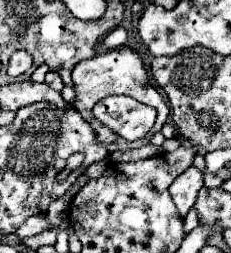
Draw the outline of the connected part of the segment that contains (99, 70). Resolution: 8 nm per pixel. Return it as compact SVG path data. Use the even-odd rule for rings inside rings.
M121 46L121 48L115 48L115 50L111 50L111 52L97 54L97 56L85 60L85 62L79 62L79 64L73 68L71 78L73 78L73 90L75 90L75 102L73 102L73 106L79 110L79 114L81 114L87 122L93 124L93 130L97 132L99 142L103 142L109 152L115 152L115 150L129 150L129 148L139 148L139 146L143 146L143 144L149 144L151 138L153 138L153 134L161 130L161 126L165 124L165 120L167 120L167 116L169 116L169 106L165 104L163 96L149 84L147 70L145 70L145 66L143 66L139 54L135 54L135 52L133 52L131 48L127 48L127 46ZM109 94L127 94L127 96L131 96L131 98L135 98L135 100L139 100L139 102L143 102L143 104L149 104L149 106L153 106L153 108L157 110L157 122L155 122L155 126L151 128L149 136L135 140L135 142L129 142L129 140L125 140L117 136L117 134L113 134L111 128L105 128L105 126L93 116L93 106L95 106L99 100L103 100L105 96L109 96Z

